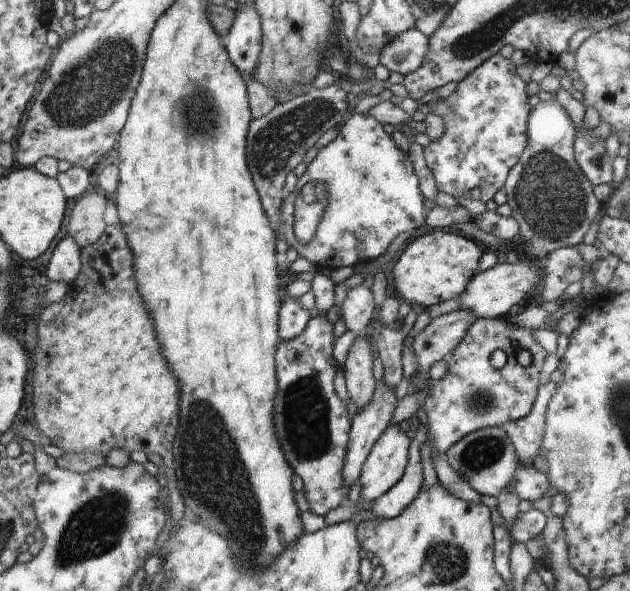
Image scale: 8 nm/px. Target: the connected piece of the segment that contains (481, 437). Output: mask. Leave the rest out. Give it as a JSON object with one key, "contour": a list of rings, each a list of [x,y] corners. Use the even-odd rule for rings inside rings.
{"contour":[[[498,426],[476,430],[455,443],[445,453],[448,465],[461,475],[481,496],[496,497],[510,485],[519,466],[513,443],[507,433]]]}

